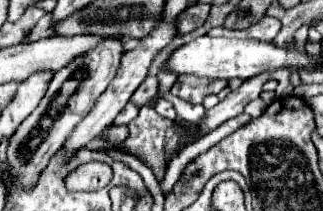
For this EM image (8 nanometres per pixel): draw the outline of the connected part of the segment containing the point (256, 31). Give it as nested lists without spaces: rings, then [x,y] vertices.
[[[264,17],[262,21],[254,23],[252,27],[244,29],[244,31],[232,31],[232,37],[240,37],[240,39],[262,39],[262,41],[272,41],[280,31],[280,21],[276,17]]]

